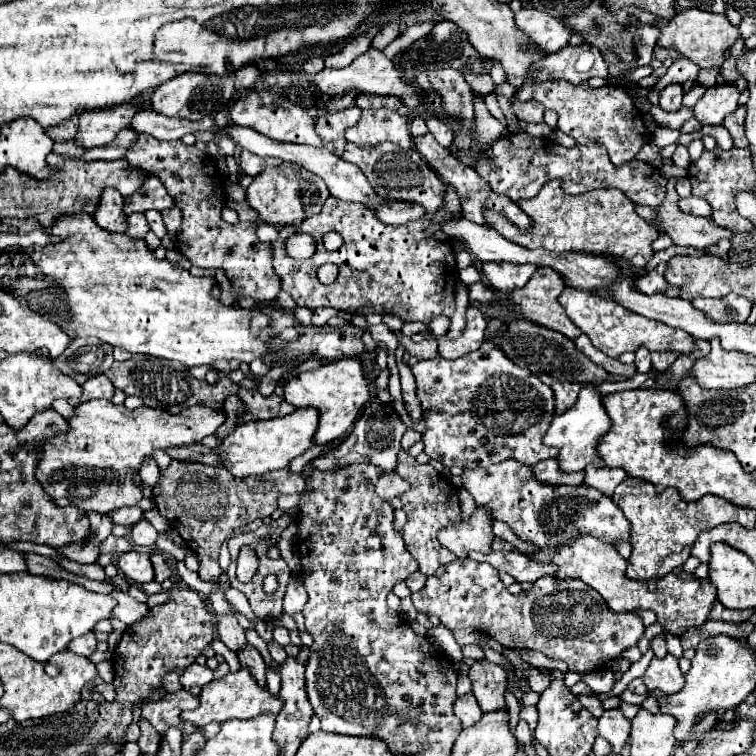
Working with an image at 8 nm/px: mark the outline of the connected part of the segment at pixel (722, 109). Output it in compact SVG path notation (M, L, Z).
M734 84L724 86L712 86L706 90L706 94L696 102L694 116L700 124L720 126L724 124L724 118L738 108L740 90Z

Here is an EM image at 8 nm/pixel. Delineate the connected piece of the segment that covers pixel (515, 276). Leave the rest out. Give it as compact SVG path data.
M488 262L488 264L480 264L480 272L486 276L488 284L496 292L510 294L512 290L526 286L530 276L536 272L536 266L532 266L532 264L518 266L518 264L508 264L508 262L504 262L504 264Z

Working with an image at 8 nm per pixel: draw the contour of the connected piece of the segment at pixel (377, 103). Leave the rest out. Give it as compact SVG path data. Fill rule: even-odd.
M360 94L360 96L356 96L354 106L358 106L358 108L390 108L390 110L398 110L400 108L400 100L392 98L392 96Z

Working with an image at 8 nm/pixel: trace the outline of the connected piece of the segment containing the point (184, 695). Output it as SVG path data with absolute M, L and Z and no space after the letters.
M186 690L174 692L174 694L166 694L160 702L148 702L142 708L142 718L146 718L158 734L164 734L170 726L178 728L184 732L184 736L192 734L196 728L188 722L184 722L180 718L180 714L184 710L196 710L196 706L200 706L200 698L192 696Z

